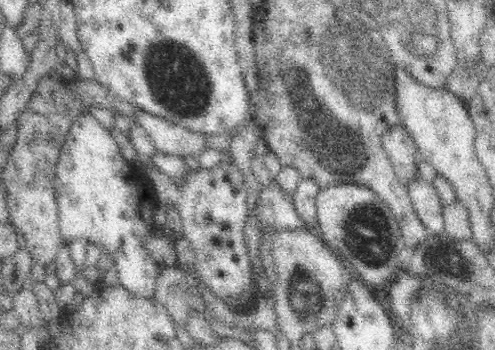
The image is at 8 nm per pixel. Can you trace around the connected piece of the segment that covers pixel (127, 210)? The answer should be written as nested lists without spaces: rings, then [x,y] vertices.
[[[82,113],[75,118],[61,143],[53,173],[59,215],[58,225],[65,243],[85,238],[89,242],[101,244],[105,254],[115,260],[115,269],[120,279],[119,285],[133,296],[152,298],[159,266],[146,253],[144,240],[153,231],[153,211],[157,199],[149,199],[149,191],[151,191],[149,182],[145,177],[141,177],[136,166],[123,160],[121,151],[122,147],[117,145],[110,134],[110,129],[103,128],[91,113]]]

